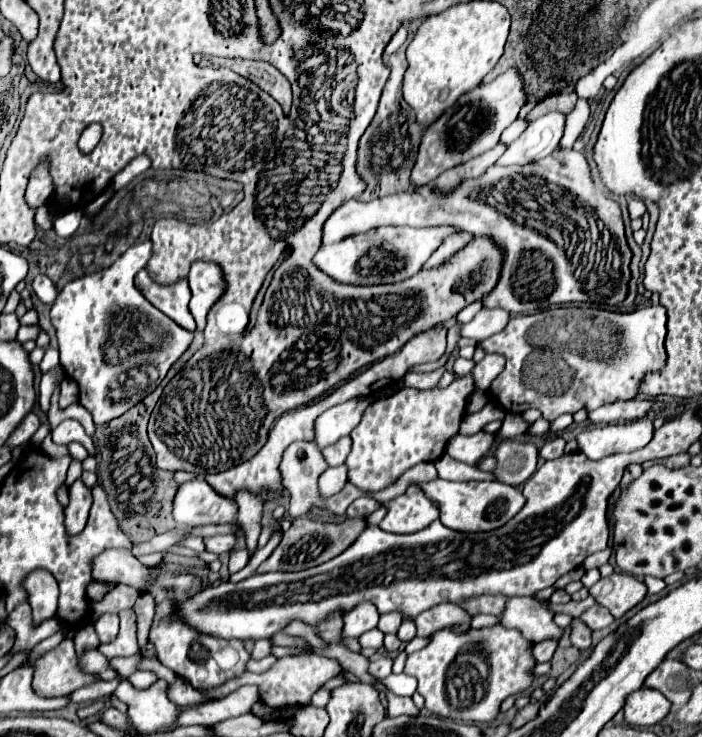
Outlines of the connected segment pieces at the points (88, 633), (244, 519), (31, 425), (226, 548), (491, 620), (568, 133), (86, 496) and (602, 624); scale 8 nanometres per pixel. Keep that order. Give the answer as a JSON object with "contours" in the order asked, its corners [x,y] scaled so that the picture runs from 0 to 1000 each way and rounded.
{"contours":[[[[120,849],[114,852],[114,858],[108,860],[105,866],[105,877],[108,877],[108,885],[120,885],[125,879],[137,879],[142,871],[140,871],[140,863],[134,858],[134,849]]],[[[342,665],[333,673],[339,684],[339,711],[350,727],[355,758],[365,748],[370,726],[370,706],[373,706],[373,684],[370,676],[359,665]]],[[[43,559],[43,562],[28,573],[28,578],[14,589],[14,594],[9,597],[6,605],[11,605],[14,611],[20,611],[20,608],[37,602],[37,600],[48,592],[48,586],[54,583],[54,578],[57,578],[57,567],[54,567],[48,559]]],[[[311,725],[311,727],[291,730],[293,746],[296,746],[296,749],[305,749],[305,752],[328,749],[328,746],[333,744],[333,735],[336,735],[336,727],[330,727],[330,725]]],[[[681,833],[671,843],[671,851],[675,853],[685,853],[699,851],[711,844],[711,839],[701,834]]],[[[826,133],[826,136],[821,138],[821,147],[818,147],[812,155],[806,155],[806,176],[803,176],[803,185],[801,185],[801,190],[798,190],[801,198],[812,201],[812,198],[821,193],[821,187],[829,182],[829,176],[832,176],[832,171],[835,171],[838,157],[840,157],[838,138]]],[[[108,651],[100,662],[100,684],[91,692],[91,714],[97,727],[105,727],[120,719],[128,684],[131,684],[131,668],[117,657],[117,651]]],[[[843,822],[843,825],[838,825],[829,836],[826,836],[826,841],[840,852],[840,855],[858,855],[858,852],[863,852],[863,849],[869,849],[872,844],[875,844],[875,839],[872,839],[872,833],[860,825],[860,822]]]]}

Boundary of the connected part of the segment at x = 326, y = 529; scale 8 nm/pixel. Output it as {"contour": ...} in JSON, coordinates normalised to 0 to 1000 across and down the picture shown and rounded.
{"contour":[[[427,700],[416,706],[416,714],[402,725],[399,738],[393,741],[393,746],[385,752],[382,760],[376,760],[365,776],[385,776],[385,773],[402,773],[402,776],[425,776],[425,773],[436,773],[453,765],[462,765],[464,760],[479,757],[481,752],[487,752],[496,741],[501,741],[501,735],[513,727],[513,722],[519,722],[519,716],[524,714],[521,703],[507,700],[507,703],[493,703],[490,708],[453,708],[444,706],[439,700]]]}

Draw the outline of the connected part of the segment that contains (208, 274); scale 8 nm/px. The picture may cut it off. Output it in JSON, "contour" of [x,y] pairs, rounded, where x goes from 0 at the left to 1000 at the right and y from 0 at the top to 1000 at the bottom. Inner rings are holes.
{"contour":[[[279,355],[271,366],[271,423],[279,434],[279,448],[291,448],[296,418],[311,407],[313,396],[319,396],[319,377],[316,369],[308,364],[308,358],[296,355]]]}

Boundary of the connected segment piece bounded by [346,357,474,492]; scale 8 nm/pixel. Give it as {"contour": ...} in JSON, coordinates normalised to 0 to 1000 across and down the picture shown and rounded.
{"contour":[[[652,484],[645,505],[655,513],[650,513],[638,526],[570,526],[561,535],[527,548],[519,556],[513,575],[499,586],[501,613],[493,624],[496,651],[521,668],[538,668],[567,651],[581,635],[598,627],[624,624],[632,616],[638,594],[652,586],[664,543],[675,532],[672,510],[667,507],[672,499],[675,491],[671,487]]]}

